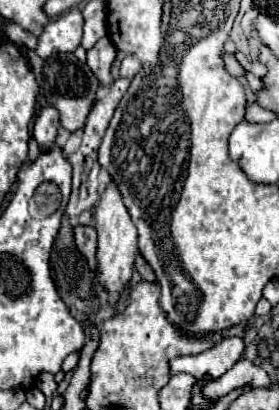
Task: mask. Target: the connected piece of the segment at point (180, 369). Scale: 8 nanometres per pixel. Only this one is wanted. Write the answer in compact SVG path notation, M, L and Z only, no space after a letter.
M229 337L217 343L215 347L199 353L177 357L171 361L171 373L189 373L199 379L199 375L211 375L211 379L219 379L227 369L231 369L245 349L243 339Z

